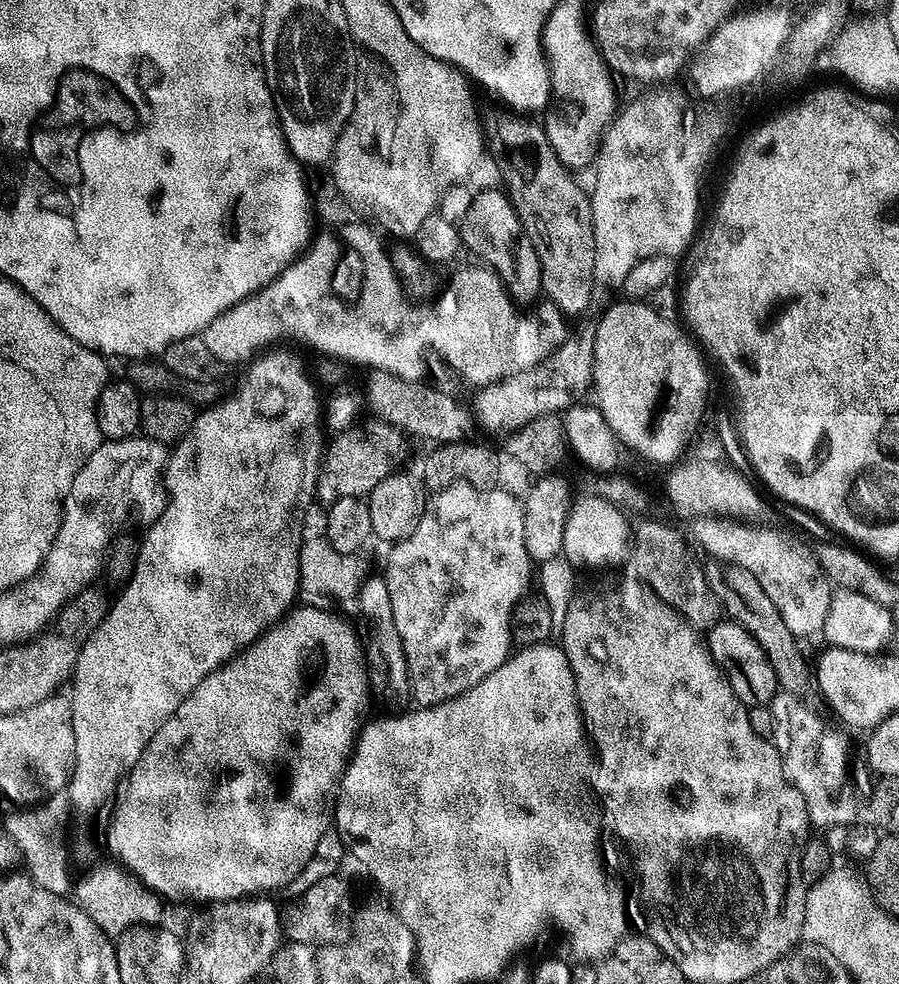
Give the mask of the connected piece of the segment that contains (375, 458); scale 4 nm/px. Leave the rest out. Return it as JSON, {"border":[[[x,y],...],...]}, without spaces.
{"border":[[[369,419],[369,424],[357,423],[344,432],[335,433],[332,441],[327,441],[319,460],[319,467],[314,481],[314,493],[324,506],[350,495],[367,497],[369,492],[390,475],[393,469],[392,459],[400,448],[401,433],[379,420]]]}

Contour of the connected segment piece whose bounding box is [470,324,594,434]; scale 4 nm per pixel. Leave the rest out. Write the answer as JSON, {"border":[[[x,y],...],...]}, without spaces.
{"border":[[[588,324],[586,329],[579,330],[576,336],[569,335],[567,338],[561,339],[555,345],[556,348],[547,353],[543,360],[540,360],[532,368],[527,368],[525,372],[515,372],[509,376],[503,376],[502,379],[493,384],[485,384],[479,389],[480,392],[473,402],[472,408],[470,404],[470,412],[476,415],[476,420],[488,432],[504,432],[503,434],[511,434],[517,432],[520,428],[526,426],[526,422],[530,422],[539,416],[550,416],[553,414],[563,413],[565,410],[573,407],[584,395],[589,395],[592,388],[592,375],[594,374],[594,344],[592,343],[592,324]]]}

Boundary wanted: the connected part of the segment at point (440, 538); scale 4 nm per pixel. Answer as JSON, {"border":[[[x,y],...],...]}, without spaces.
{"border":[[[451,484],[446,486],[440,492],[433,492],[427,497],[424,513],[418,518],[418,526],[414,526],[414,530],[406,538],[395,541],[391,545],[392,548],[388,552],[388,561],[384,564],[382,575],[386,582],[386,590],[390,590],[390,606],[394,610],[394,626],[398,626],[398,638],[402,638],[402,650],[406,654],[406,670],[410,674],[410,690],[412,691],[412,699],[421,708],[429,708],[435,704],[449,700],[450,698],[462,694],[466,690],[470,690],[478,682],[482,682],[482,678],[486,678],[486,674],[490,674],[494,670],[498,670],[498,666],[502,666],[502,662],[506,662],[510,655],[512,644],[512,628],[514,629],[514,621],[512,619],[512,611],[515,610],[517,604],[524,599],[526,593],[529,591],[528,583],[532,584],[534,580],[534,562],[528,557],[526,550],[526,542],[524,538],[524,506],[519,499],[515,500],[508,492],[503,492],[503,487],[497,486],[494,488],[475,488],[469,484]]]}

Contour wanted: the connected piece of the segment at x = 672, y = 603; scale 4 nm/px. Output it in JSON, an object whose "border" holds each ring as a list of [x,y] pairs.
{"border":[[[644,520],[640,525],[636,524],[631,533],[630,564],[636,567],[635,575],[650,590],[654,590],[654,594],[658,594],[662,602],[666,602],[678,615],[684,616],[693,628],[707,630],[720,623],[722,609],[706,582],[701,561],[692,557],[686,536],[685,540],[678,529],[671,528],[660,520]]]}

